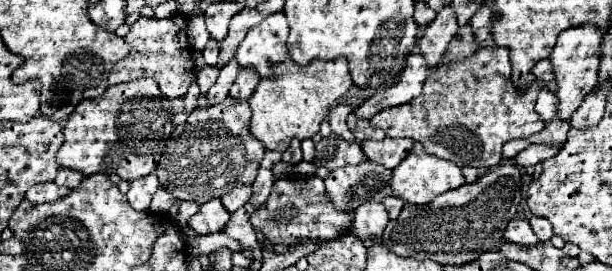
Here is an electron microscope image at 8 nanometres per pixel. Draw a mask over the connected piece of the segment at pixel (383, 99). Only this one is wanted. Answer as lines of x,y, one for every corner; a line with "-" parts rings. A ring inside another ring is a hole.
409,55
407,65
401,73
401,81
397,85
377,89
377,93
371,99
367,99
355,111
355,115
363,117
363,119
371,119
375,113
379,113
387,107
409,103
411,99
421,95
421,87
425,83
427,75
429,75
429,67
427,67
427,61
423,59
423,55

